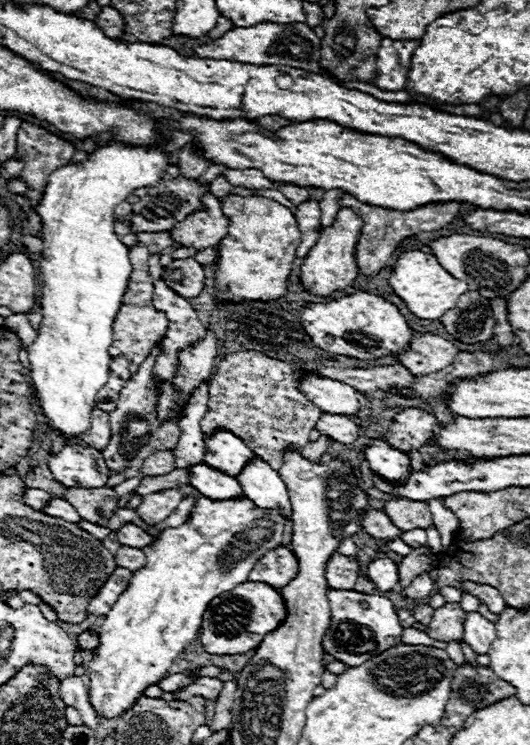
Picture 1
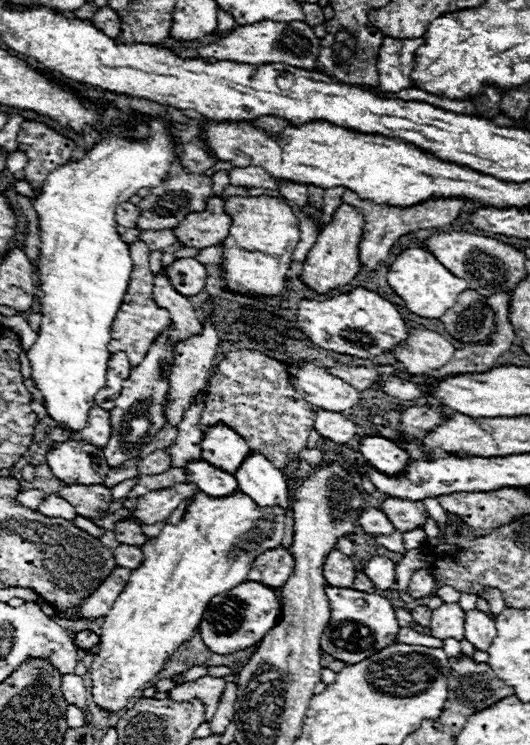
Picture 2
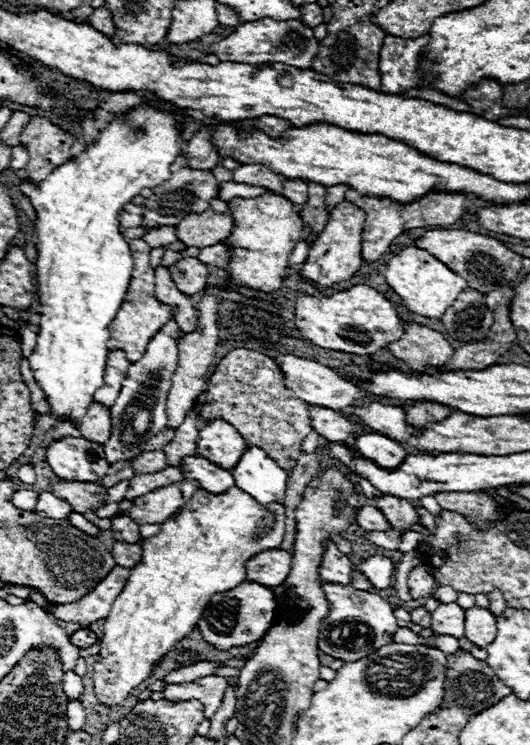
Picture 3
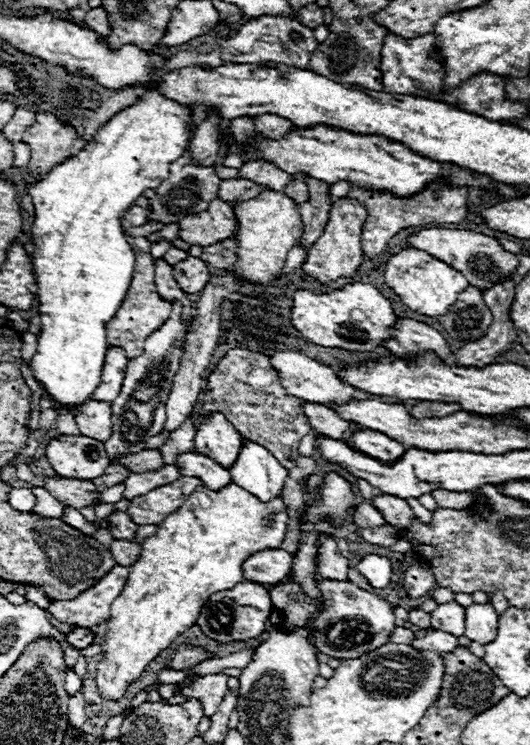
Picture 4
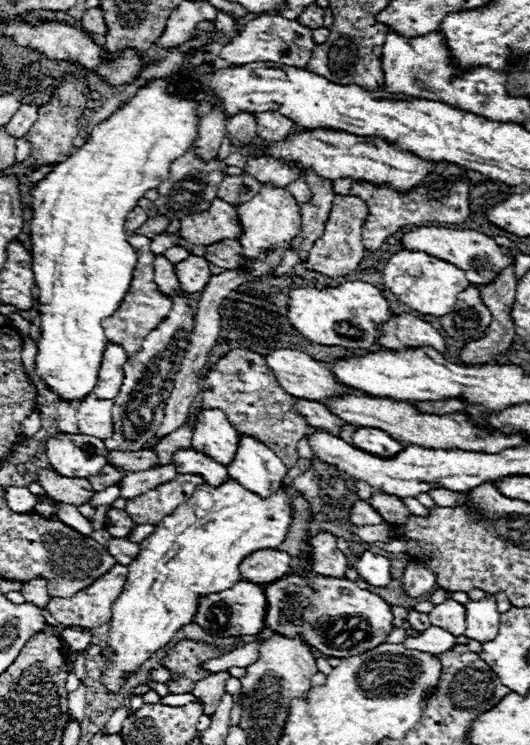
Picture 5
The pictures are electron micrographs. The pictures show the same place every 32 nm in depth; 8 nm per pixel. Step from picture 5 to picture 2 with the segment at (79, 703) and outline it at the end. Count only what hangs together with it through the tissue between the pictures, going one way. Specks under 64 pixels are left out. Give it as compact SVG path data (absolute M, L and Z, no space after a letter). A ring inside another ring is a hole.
M68 704L68 714L66 716L68 716L68 726L70 728L80 728L80 726L86 724L84 712L78 706L74 706L74 704Z

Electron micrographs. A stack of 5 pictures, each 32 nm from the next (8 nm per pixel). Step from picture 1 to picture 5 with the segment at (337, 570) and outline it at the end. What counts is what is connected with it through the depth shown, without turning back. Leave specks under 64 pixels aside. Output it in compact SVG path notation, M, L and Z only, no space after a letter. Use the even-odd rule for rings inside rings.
M318 532L308 540L312 554L310 554L310 566L316 574L328 574L328 576L344 576L348 568L346 556L336 548L336 536L330 532Z

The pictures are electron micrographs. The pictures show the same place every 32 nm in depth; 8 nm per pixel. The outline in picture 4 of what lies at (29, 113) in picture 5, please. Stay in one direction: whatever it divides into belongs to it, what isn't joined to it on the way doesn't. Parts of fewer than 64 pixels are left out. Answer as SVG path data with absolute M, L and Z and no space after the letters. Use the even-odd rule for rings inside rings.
M18 108L16 114L12 116L12 120L4 126L4 134L8 134L8 138L12 138L12 142L18 142L18 140L22 140L22 134L28 130L28 126L32 126L34 120L36 120L34 110Z

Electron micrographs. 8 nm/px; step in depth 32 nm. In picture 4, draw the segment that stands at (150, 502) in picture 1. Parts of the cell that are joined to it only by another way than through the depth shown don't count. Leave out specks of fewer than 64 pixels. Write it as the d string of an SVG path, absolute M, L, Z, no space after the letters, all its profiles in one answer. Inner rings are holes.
M180 476L176 482L158 486L144 496L132 498L126 512L136 524L160 524L166 516L176 512L200 484L200 478Z

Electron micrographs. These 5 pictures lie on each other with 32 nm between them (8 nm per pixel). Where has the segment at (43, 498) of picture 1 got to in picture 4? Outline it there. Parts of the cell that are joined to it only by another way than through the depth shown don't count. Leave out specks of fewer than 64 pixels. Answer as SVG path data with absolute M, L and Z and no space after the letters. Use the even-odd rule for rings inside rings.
M12 488L8 494L8 504L18 512L32 512L36 496L28 488Z

